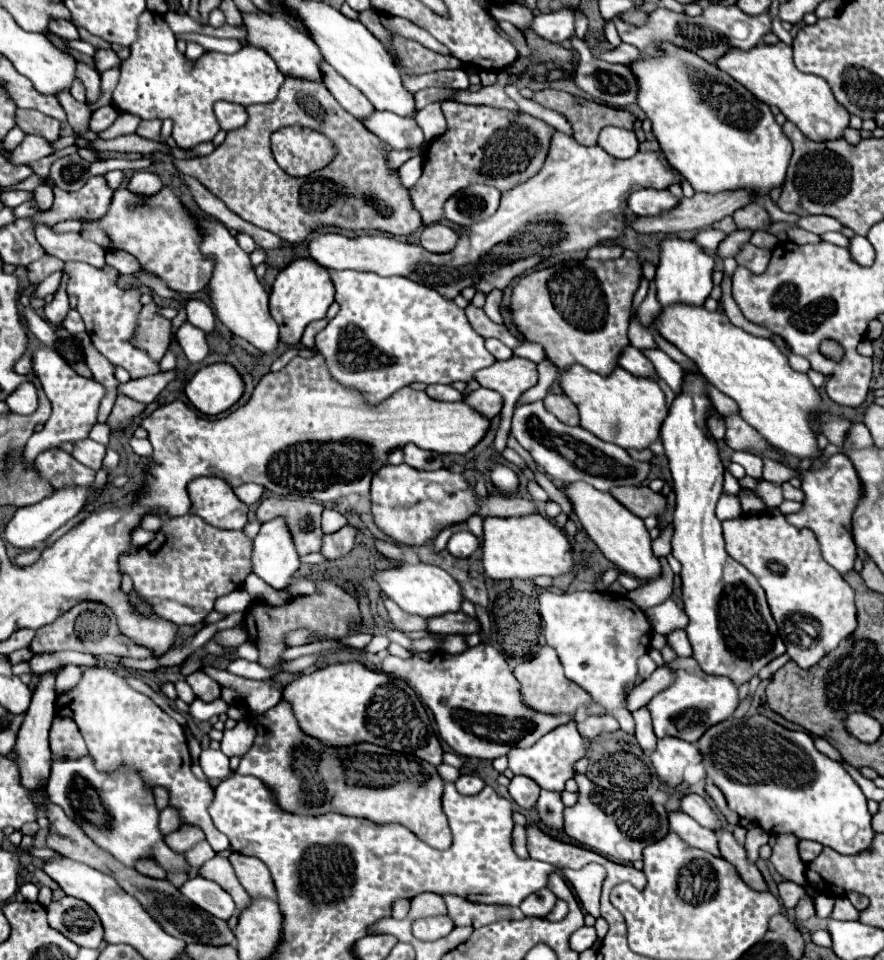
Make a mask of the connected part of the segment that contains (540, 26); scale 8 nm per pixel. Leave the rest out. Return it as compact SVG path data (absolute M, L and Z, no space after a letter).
M562 6L556 12L550 14L538 14L532 22L532 30L556 44L564 44L566 40L570 40L570 36L574 34L574 24L576 24L576 12L578 8L572 6Z

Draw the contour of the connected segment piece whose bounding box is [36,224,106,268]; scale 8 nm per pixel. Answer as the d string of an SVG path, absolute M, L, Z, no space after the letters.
M36 226L36 240L40 242L40 246L50 254L56 256L64 262L68 260L78 260L78 262L86 262L92 264L96 268L106 266L104 262L104 250L94 244L84 240L78 232L64 232L64 234L56 234L50 230L50 226Z

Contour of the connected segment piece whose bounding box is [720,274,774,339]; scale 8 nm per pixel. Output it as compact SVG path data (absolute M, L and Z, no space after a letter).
M724 274L723 280L720 284L722 288L722 305L724 308L724 313L734 324L734 326L737 326L739 328L742 328L748 333L754 334L756 336L772 339L773 333L768 330L767 328L764 328L762 326L758 326L750 321L748 321L740 311L738 305L732 298L732 278L731 276L728 276L727 274Z

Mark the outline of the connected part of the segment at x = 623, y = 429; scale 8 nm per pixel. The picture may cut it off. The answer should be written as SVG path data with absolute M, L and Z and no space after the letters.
M574 364L560 376L564 394L580 410L580 426L596 434L604 442L612 442L624 450L650 448L660 438L660 426L668 416L666 396L650 378L636 378L624 368L616 368L608 378Z

